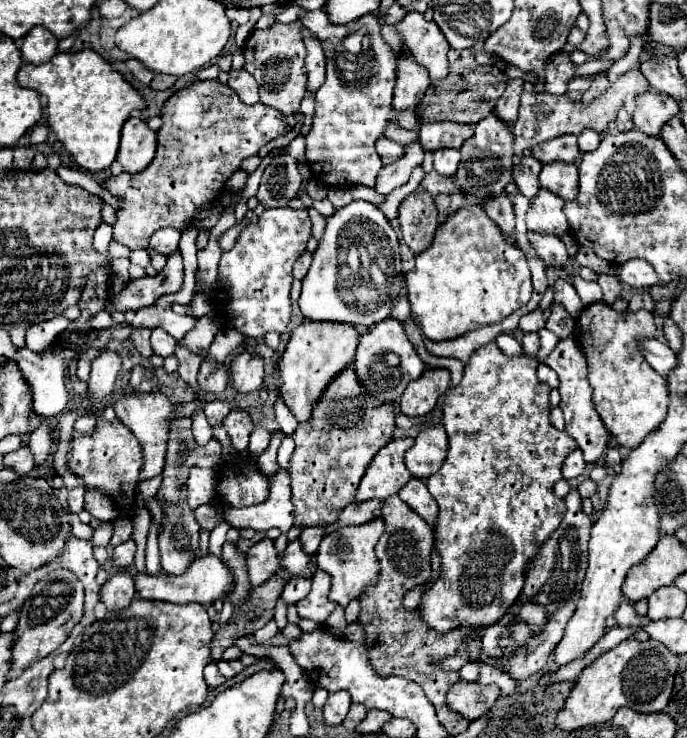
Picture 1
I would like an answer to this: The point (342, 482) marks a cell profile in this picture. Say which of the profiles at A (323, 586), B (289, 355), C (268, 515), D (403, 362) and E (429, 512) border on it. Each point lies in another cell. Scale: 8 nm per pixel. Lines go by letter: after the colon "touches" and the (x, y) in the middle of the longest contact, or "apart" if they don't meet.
A: apart
B: touches (322, 393)
C: touches (291, 497)
D: touches (366, 389)
E: apart

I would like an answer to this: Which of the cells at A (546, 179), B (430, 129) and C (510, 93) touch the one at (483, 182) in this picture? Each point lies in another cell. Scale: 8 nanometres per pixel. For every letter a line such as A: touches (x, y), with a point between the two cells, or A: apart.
A: apart
B: touches (468, 138)
C: touches (500, 119)

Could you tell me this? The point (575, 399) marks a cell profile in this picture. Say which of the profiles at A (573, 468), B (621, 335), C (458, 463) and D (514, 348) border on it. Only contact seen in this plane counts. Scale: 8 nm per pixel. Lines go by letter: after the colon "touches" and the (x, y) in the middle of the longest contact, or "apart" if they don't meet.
A: touches (582, 453)
B: touches (591, 386)
C: touches (571, 437)
D: apart

